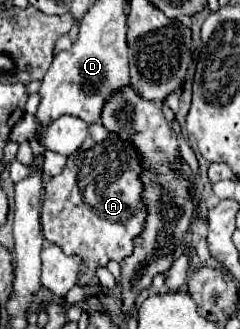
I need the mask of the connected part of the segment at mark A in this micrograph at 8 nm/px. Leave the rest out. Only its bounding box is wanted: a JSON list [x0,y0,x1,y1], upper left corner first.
[41,123,147,271]

